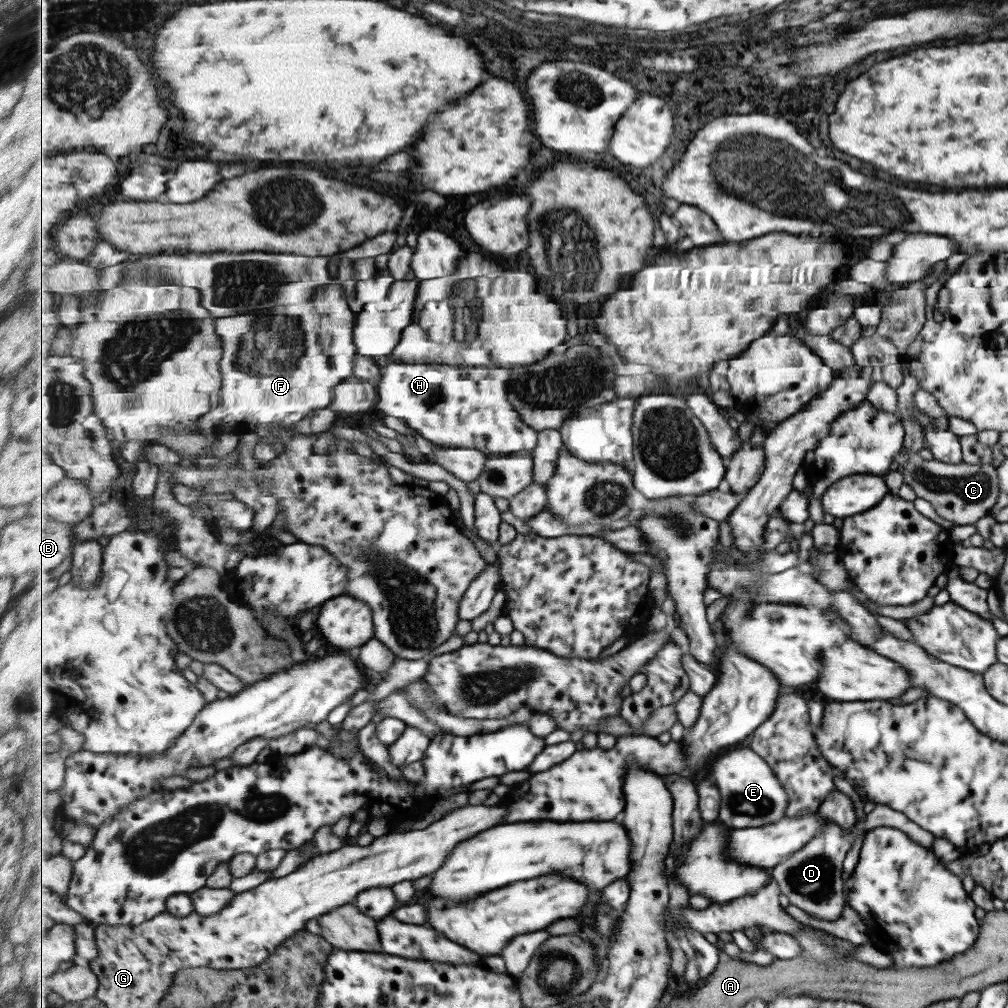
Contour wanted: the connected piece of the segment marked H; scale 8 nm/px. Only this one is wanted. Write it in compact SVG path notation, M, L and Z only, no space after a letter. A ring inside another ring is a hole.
M387 358L387 364L380 367L378 386L379 400L376 404L382 414L407 421L425 439L443 447L477 449L490 456L510 456L533 452L539 443L539 432L523 420L507 394L507 382L511 370L507 368L462 367L451 364L407 364Z

